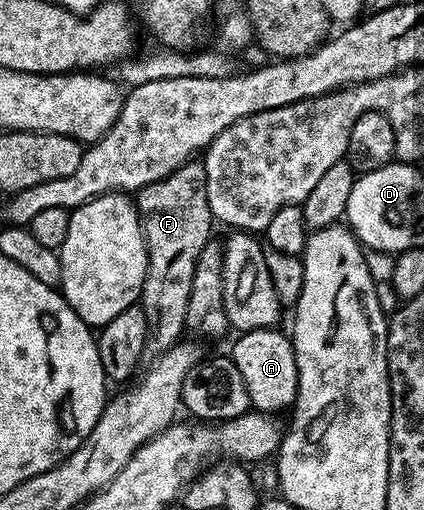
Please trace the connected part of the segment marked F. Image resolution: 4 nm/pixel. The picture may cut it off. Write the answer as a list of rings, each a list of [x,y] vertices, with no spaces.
[[[189,161],[160,182],[135,192],[136,210],[144,228],[148,250],[146,281],[138,300],[146,317],[144,354],[159,357],[175,343],[181,342],[186,328],[186,305],[190,305],[190,285],[194,285],[194,265],[198,253],[213,238],[214,218],[207,200],[206,169],[203,162]]]

